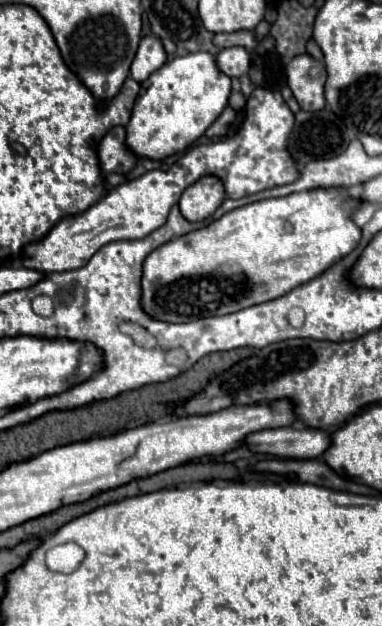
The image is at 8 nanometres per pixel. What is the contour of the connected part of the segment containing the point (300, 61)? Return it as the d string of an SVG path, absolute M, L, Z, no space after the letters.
M300 54L294 56L286 66L288 86L306 112L318 112L324 108L324 78L312 80L308 74L314 64L316 60L310 54Z

